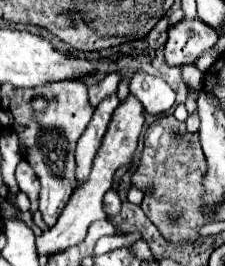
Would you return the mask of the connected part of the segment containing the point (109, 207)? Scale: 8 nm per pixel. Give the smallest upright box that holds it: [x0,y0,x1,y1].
[104,191,122,217]

